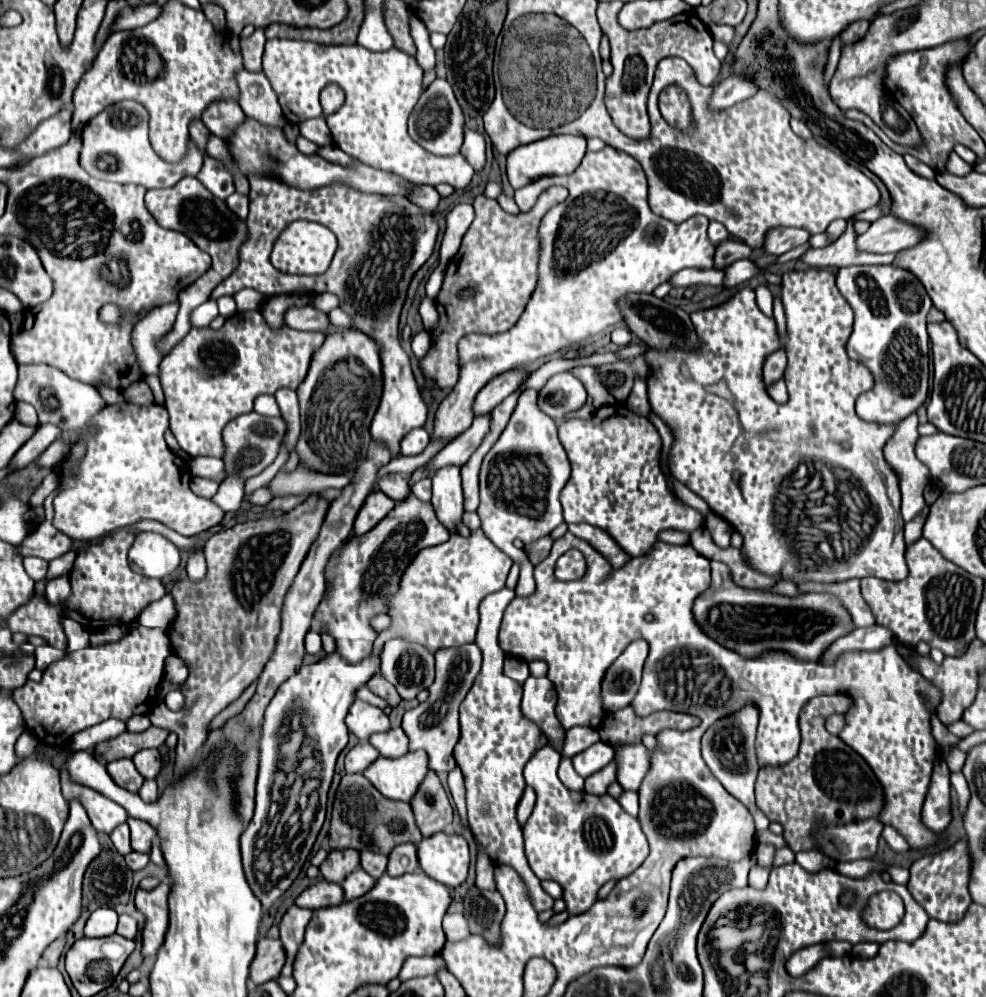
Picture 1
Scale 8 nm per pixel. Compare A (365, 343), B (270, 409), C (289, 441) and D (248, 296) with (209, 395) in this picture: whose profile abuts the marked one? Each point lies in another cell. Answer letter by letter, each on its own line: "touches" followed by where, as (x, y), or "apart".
A: touches (311, 361)
B: touches (260, 395)
C: touches (285, 388)
D: touches (247, 310)

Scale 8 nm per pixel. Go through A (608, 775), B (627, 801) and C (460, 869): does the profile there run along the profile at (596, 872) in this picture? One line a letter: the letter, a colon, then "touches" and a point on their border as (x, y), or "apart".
A: touches (594, 793)
B: touches (625, 810)
C: apart

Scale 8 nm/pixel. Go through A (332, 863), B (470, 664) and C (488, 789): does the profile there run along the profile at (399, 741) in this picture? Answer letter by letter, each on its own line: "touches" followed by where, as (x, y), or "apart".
A: apart
B: touches (405, 735)
C: apart

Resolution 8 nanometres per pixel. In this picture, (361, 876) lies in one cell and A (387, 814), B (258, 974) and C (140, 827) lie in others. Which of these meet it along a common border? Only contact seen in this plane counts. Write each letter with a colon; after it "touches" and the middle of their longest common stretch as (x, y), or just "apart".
A: apart
B: apart
C: apart

